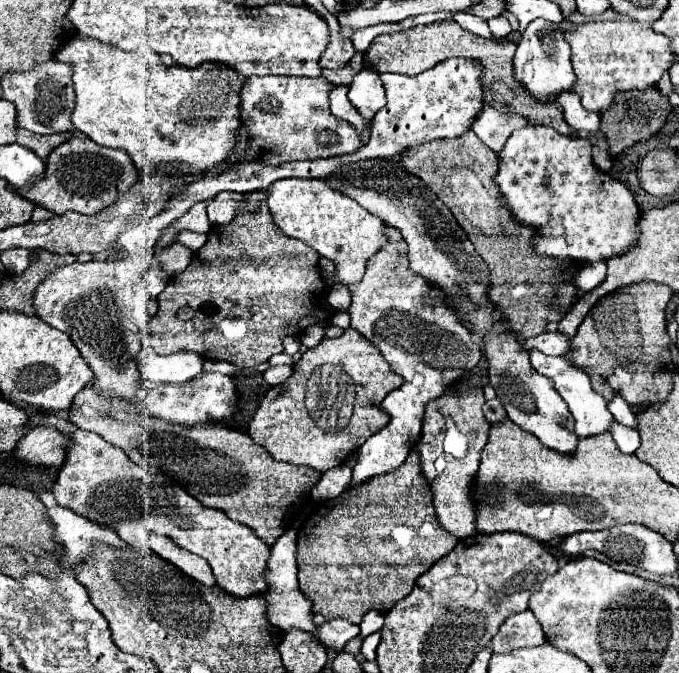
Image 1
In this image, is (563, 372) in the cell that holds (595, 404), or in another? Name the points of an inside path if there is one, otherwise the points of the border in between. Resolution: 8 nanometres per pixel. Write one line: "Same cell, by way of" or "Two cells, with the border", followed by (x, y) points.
Same cell, by way of (581, 390)

